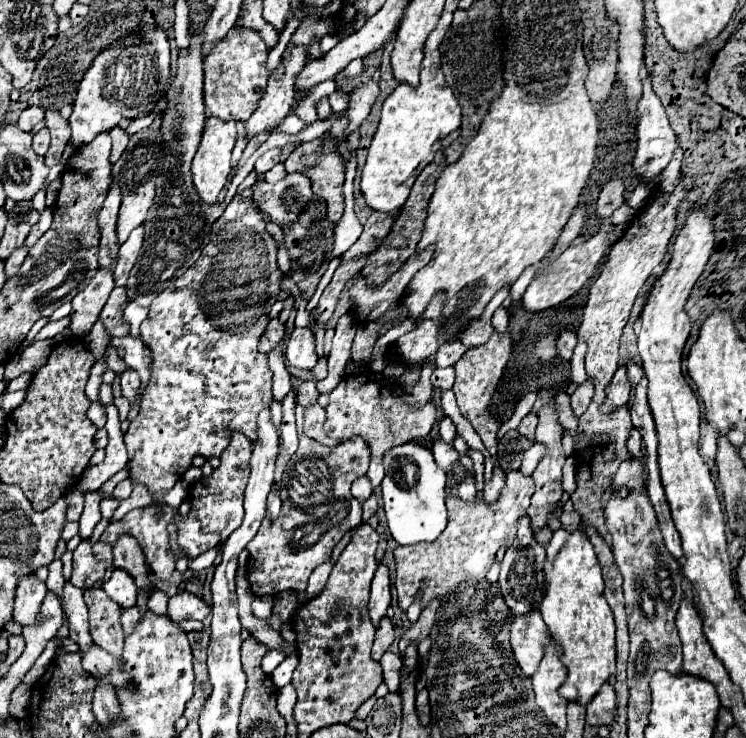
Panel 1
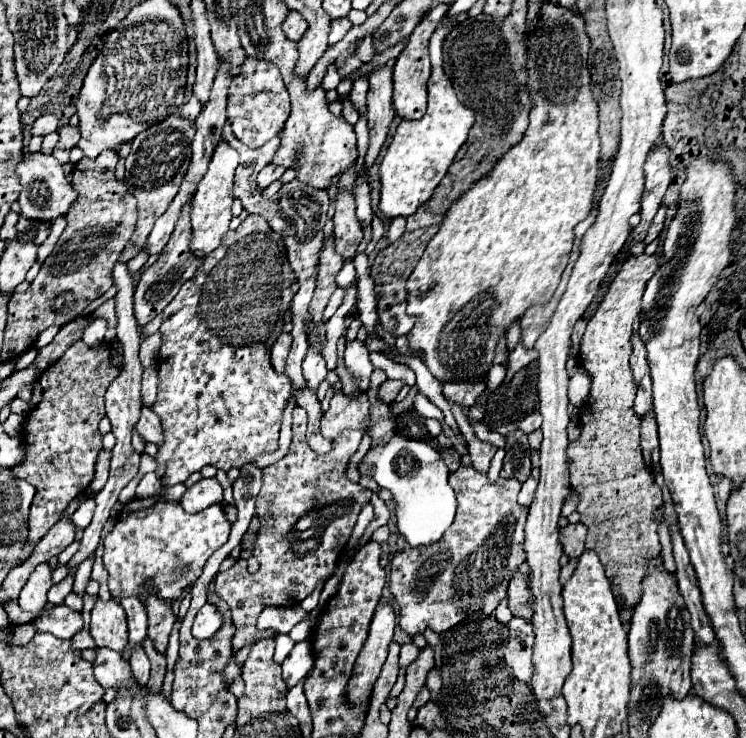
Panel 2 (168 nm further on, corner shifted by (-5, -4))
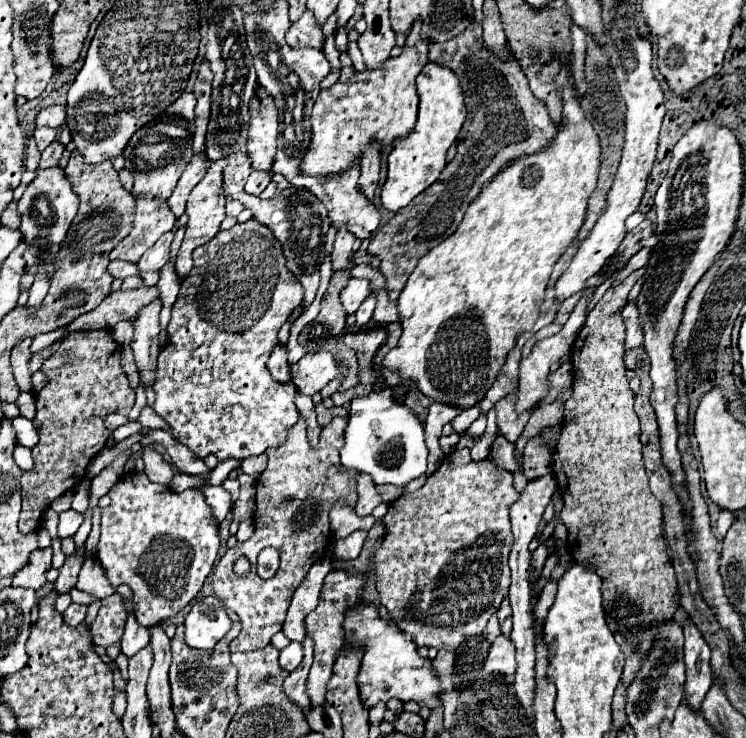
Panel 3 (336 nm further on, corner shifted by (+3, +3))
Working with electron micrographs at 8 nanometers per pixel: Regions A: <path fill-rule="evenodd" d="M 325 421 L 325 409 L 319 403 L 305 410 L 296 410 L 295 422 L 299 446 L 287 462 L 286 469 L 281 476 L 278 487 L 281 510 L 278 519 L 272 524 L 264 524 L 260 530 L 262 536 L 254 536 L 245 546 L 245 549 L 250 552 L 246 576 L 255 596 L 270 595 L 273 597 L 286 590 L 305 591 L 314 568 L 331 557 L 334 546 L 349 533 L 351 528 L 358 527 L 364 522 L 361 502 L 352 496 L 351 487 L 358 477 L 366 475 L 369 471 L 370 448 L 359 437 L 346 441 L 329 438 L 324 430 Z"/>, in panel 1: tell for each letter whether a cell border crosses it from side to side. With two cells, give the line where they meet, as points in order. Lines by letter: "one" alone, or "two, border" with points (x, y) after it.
A: two, border (305, 410), (302, 419), (302, 430), (308, 436), (331, 446), (340, 443)

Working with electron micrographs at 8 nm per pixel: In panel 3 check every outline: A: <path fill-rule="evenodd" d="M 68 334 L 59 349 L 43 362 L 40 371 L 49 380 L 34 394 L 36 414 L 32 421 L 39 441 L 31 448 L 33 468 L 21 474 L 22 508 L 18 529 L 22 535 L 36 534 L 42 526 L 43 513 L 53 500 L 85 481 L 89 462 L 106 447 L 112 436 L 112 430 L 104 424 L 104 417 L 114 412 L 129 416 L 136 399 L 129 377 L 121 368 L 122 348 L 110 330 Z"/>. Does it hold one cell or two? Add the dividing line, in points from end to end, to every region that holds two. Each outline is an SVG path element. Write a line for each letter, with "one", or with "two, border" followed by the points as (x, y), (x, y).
A: one

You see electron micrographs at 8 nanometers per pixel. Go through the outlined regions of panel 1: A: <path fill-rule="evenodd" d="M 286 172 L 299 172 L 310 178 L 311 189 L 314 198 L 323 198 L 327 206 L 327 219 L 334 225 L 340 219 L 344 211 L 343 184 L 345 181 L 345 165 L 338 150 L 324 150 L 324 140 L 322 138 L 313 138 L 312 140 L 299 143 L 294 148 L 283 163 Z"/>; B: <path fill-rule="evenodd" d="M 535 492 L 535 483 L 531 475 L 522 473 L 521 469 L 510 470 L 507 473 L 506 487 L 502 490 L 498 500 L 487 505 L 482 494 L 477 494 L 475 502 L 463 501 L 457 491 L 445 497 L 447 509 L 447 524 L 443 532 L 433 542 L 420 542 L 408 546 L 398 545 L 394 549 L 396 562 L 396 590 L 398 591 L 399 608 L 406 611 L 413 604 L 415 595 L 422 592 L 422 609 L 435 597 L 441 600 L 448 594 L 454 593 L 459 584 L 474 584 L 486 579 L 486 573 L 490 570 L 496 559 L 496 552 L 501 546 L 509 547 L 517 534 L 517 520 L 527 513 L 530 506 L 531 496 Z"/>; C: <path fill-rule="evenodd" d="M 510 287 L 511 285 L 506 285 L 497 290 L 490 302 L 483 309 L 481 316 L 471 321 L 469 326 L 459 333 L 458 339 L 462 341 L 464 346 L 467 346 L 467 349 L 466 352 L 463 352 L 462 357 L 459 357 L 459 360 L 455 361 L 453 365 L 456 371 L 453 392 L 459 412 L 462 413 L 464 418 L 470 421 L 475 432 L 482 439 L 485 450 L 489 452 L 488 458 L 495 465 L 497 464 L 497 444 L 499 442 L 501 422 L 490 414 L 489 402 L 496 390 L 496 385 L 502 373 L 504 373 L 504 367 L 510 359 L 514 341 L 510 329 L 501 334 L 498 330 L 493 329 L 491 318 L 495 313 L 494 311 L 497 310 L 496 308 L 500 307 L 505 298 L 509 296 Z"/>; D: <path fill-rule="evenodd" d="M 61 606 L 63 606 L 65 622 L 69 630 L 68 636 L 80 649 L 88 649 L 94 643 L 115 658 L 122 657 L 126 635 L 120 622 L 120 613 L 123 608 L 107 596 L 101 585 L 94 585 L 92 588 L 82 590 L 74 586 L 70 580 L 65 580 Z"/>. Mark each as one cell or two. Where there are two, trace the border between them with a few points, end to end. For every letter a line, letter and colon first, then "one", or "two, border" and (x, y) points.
A: one
B: one
C: two, border (493, 329), (486, 341), (467, 347)
D: two, border (83, 590), (82, 596), (88, 615), (88, 631), (93, 642)

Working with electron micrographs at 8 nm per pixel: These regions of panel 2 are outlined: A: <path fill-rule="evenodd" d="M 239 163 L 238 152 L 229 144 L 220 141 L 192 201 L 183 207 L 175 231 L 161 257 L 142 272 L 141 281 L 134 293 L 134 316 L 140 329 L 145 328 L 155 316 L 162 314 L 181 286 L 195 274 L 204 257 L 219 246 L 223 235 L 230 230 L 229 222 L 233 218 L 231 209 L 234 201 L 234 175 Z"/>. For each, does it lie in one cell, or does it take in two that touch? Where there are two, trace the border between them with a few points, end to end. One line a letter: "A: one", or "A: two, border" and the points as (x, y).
A: two, border (189, 202), (191, 234), (188, 248), (195, 256), (203, 257)

